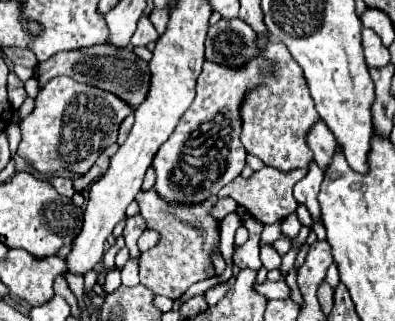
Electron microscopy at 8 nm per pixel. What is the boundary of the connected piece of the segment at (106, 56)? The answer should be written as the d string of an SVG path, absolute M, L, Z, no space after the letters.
M102 44L102 46L90 46L82 50L74 50L70 54L54 54L54 58L48 58L46 62L40 62L36 68L36 80L40 86L50 82L54 76L66 74L78 82L102 88L106 92L116 94L120 100L124 100L130 108L138 108L148 94L150 88L150 70L148 62L138 58L134 52L128 48L118 48L112 44Z

